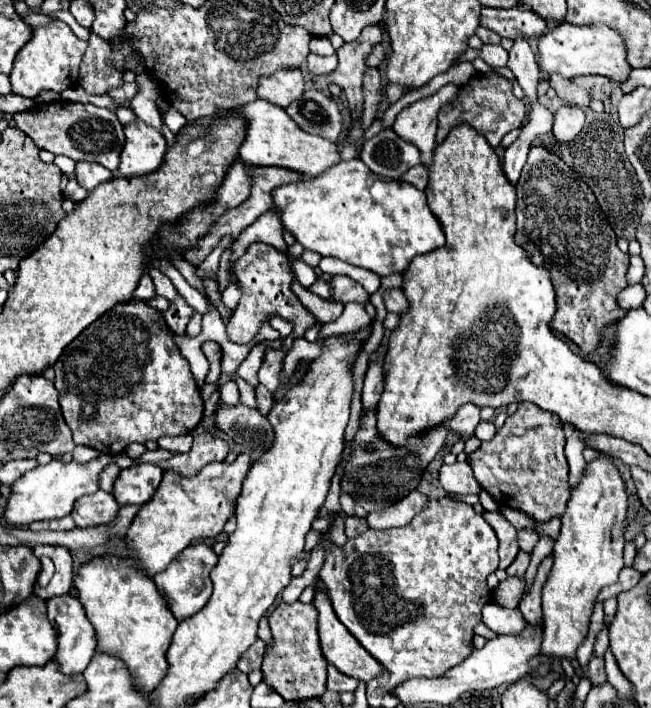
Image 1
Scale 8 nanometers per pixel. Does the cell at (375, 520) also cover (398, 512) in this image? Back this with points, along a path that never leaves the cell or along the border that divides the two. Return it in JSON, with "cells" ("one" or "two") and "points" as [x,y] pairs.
{"cells":"one","points":[[386,519]]}

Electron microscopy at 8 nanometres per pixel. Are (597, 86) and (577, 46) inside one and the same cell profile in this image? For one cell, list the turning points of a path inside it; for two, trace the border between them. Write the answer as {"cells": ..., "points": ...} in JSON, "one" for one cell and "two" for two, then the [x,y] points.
{"cells":"two","points":[[549,82],[551,75],[554,74],[560,75],[565,79],[602,75],[611,79],[616,84]]}

